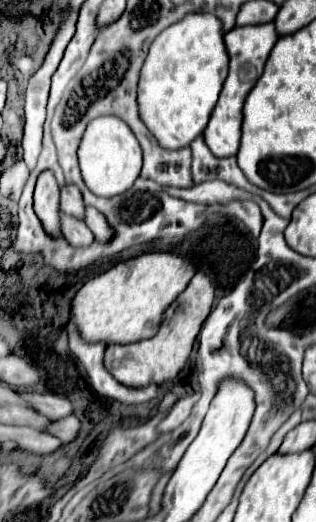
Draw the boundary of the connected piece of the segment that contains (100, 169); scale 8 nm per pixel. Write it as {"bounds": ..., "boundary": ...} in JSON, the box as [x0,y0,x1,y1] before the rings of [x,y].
{"bounds":[78,115,142,197],"boundary":[[[112,115],[98,117],[94,119],[80,141],[78,147],[78,163],[80,163],[80,173],[86,183],[86,187],[96,195],[96,197],[116,197],[126,193],[136,177],[140,175],[142,167],[142,149],[132,135],[130,127]]]}

